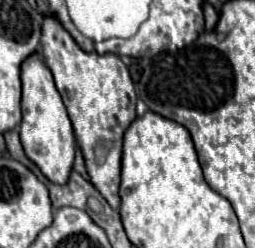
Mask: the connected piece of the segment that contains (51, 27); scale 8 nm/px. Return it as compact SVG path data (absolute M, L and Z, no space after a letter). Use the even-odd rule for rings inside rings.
M44 16L42 20L40 48L48 68L54 74L56 88L66 104L76 140L82 146L82 154L86 158L92 184L110 202L110 206L118 210L122 136L130 126L130 122L136 118L136 110L134 110L136 92L128 66L116 54L84 52L54 16Z

